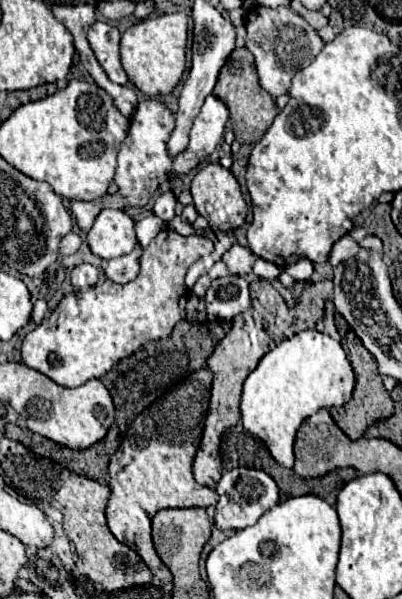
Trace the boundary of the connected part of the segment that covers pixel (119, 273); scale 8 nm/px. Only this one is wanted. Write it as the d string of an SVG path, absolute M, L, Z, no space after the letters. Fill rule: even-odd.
M137 243L131 254L109 260L107 268L105 268L107 278L117 284L131 282L139 273L139 256L142 256L143 252L144 248Z

